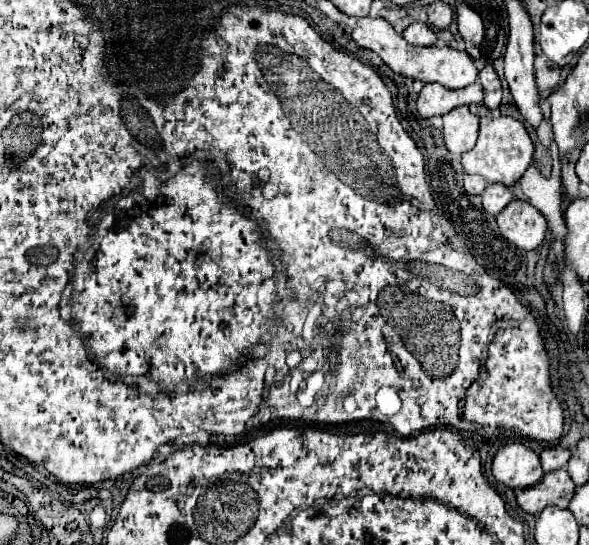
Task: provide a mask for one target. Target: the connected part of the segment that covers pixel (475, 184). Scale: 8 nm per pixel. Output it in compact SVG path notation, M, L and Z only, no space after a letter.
M464 176L464 188L468 194L482 194L482 190L486 188L486 182L480 176Z

